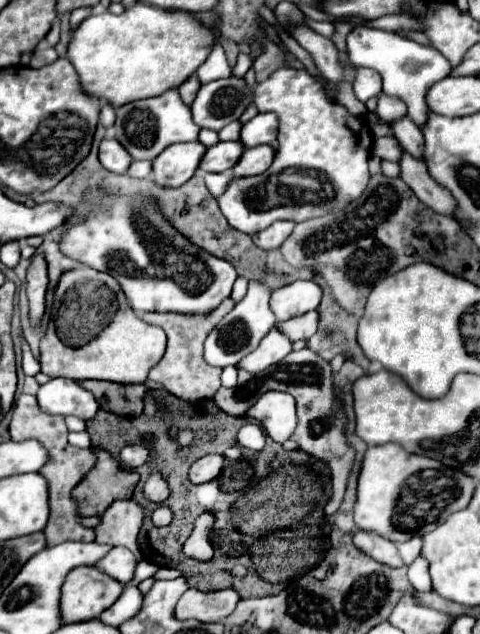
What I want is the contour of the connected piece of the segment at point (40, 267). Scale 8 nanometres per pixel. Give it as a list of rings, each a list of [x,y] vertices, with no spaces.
[[[35,255],[27,269],[27,297],[31,305],[31,321],[39,323],[45,311],[45,291],[47,291],[47,261],[43,255]]]

